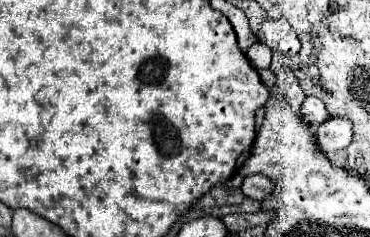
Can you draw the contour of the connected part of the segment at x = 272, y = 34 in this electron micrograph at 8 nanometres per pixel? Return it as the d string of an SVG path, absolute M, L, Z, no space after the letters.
M267 18L259 24L257 38L267 44L271 50L281 52L285 56L295 56L301 48L295 30L291 30L289 22L283 18Z

